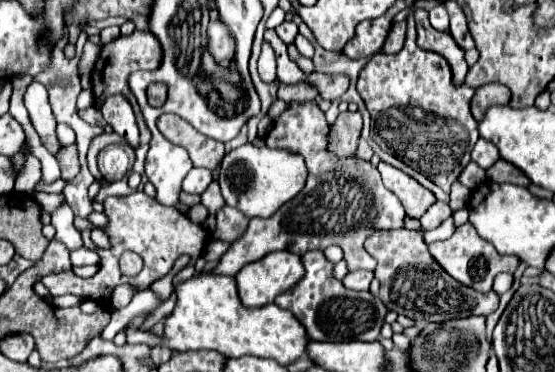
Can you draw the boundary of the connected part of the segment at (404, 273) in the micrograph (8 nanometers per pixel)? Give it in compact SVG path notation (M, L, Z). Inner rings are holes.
M373 230L365 240L365 250L377 260L375 276L381 282L379 298L389 310L415 320L419 326L475 314L487 316L499 304L499 296L495 292L483 294L449 278L449 274L445 274L445 270L441 270L437 260L429 254L423 230Z

